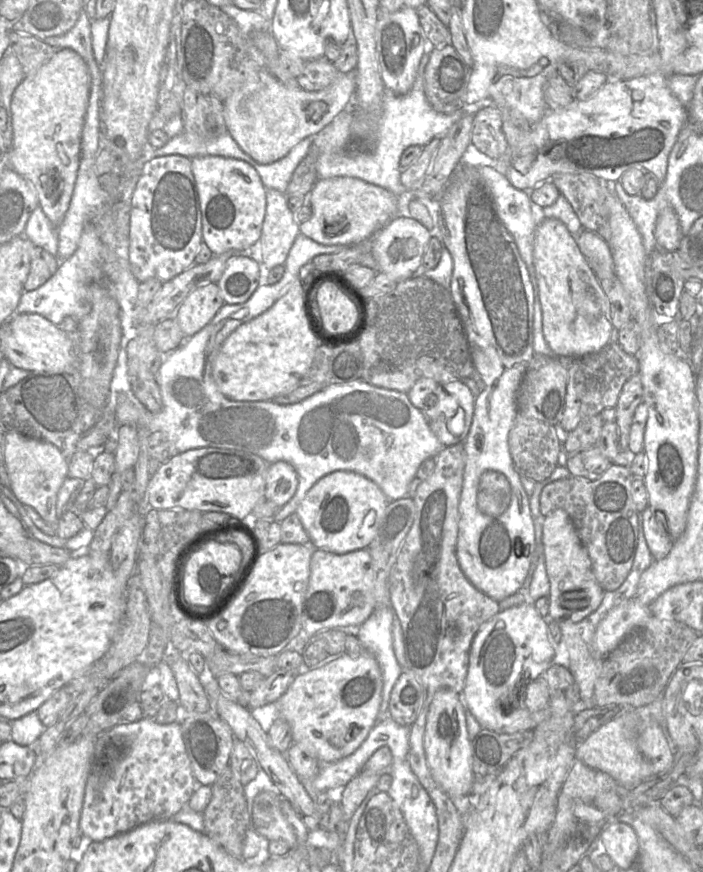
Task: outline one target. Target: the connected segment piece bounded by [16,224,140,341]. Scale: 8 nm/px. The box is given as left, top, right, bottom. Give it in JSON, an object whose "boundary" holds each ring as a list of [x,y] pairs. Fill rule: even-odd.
{"boundary":[[[88,224],[82,233],[76,251],[67,259],[59,260],[59,266],[53,276],[39,288],[32,291],[23,290],[19,304],[16,308],[17,313],[37,313],[51,321],[53,324],[59,326],[65,317],[71,316],[75,319],[82,319],[90,312],[90,304],[86,300],[86,285],[88,280],[98,281],[103,277],[103,273],[107,277],[108,290],[112,297],[114,297],[119,305],[120,310],[120,325],[121,331],[127,340],[134,338],[138,330],[133,327],[133,310],[135,309],[139,282],[133,276],[128,253],[125,251],[114,251],[112,248],[105,246],[98,237],[93,225]]]}

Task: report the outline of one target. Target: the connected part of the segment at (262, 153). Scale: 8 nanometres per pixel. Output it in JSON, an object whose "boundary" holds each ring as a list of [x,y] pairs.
{"boundary":[[[268,69],[248,72],[243,85],[223,101],[227,130],[240,148],[260,164],[286,156],[303,139],[315,136],[346,107],[356,89],[356,69],[337,73],[332,84],[320,91],[291,89]]]}

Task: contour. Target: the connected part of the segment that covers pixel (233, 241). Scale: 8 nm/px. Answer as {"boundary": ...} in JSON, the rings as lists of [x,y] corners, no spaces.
{"boundary":[[[223,156],[191,158],[199,200],[202,240],[213,255],[246,251],[259,241],[266,211],[266,189],[254,167],[243,160]]]}

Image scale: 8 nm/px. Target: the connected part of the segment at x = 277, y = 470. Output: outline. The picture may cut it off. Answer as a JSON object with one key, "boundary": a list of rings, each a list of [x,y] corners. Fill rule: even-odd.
{"boundary":[[[285,461],[269,464],[266,474],[264,499],[284,506],[295,494],[298,475],[294,467]]]}

